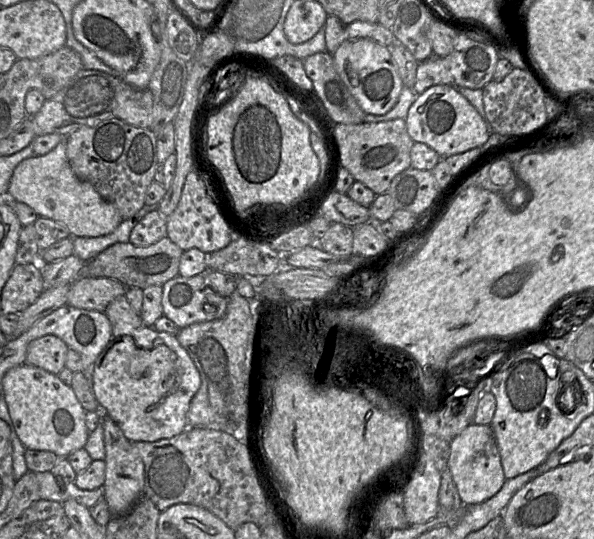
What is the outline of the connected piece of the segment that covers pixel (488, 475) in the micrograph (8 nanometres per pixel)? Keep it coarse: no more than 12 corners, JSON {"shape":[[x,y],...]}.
{"shape":[[490,425],[450,442],[448,467],[465,505],[506,482]]}

